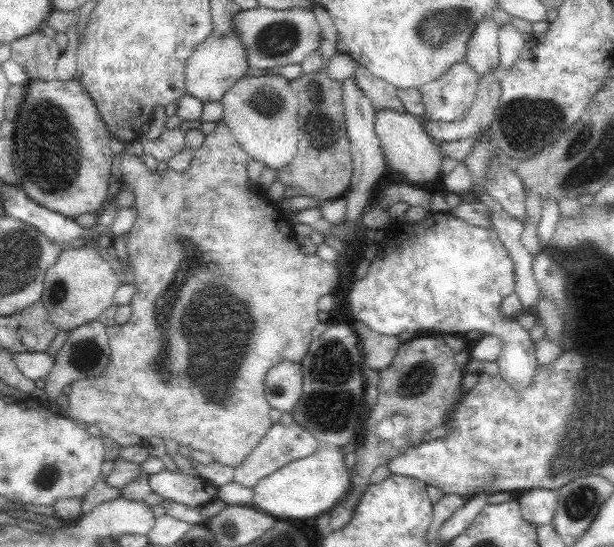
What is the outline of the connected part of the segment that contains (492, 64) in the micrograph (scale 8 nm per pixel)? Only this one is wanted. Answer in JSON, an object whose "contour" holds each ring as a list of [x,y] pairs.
{"contour":[[[485,16],[481,22],[477,22],[471,38],[467,40],[465,59],[478,80],[492,71],[498,71],[500,66],[497,38],[499,25],[491,17]]]}

